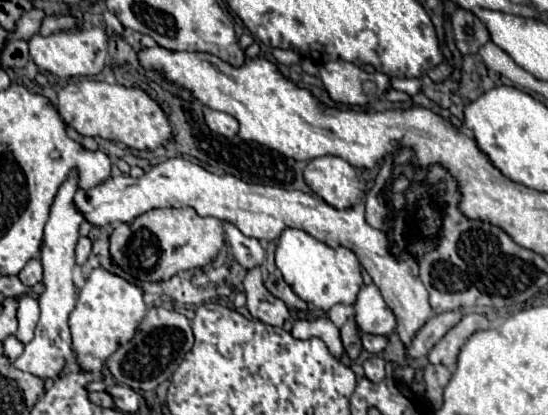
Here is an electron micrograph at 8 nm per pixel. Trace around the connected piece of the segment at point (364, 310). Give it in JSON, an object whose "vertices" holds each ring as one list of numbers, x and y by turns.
{"vertices":[[375,284,363,286,359,290,353,310,355,310,355,322,357,322,359,330,365,334,387,336,395,330,395,316,389,310,389,306,385,304,385,300,379,294]]}

